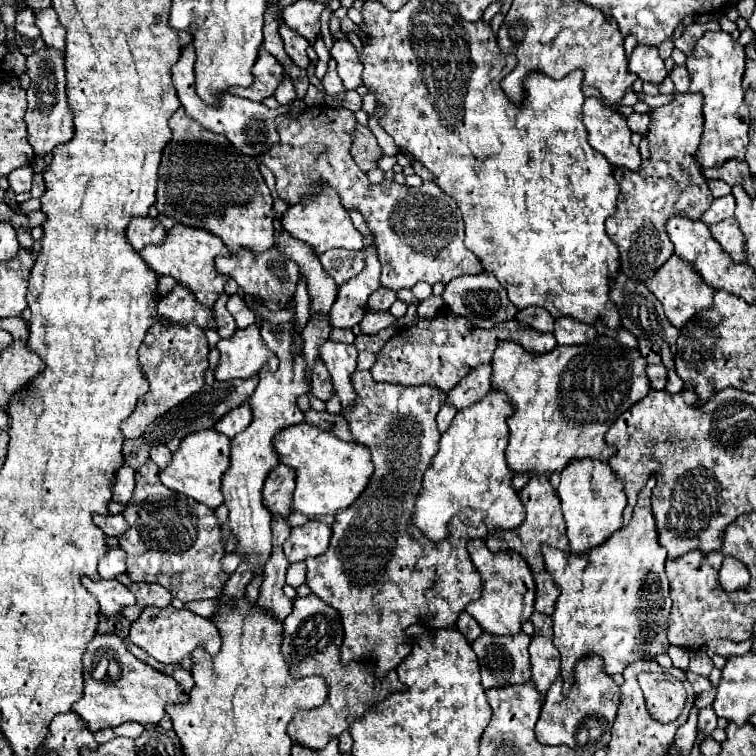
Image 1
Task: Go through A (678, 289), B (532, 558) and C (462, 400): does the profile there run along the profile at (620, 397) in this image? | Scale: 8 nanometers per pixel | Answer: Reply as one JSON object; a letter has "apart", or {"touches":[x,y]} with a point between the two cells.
{"A":"apart","B":{"touches":[539,475]},"C":{"touches":[490,376]}}

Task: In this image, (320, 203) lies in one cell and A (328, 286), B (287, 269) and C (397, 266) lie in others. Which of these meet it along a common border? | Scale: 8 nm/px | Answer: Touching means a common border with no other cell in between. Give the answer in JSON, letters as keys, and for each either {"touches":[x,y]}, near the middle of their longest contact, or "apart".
{"A":{"touches":[301,240]},"B":"apart","C":{"touches":[328,186]}}

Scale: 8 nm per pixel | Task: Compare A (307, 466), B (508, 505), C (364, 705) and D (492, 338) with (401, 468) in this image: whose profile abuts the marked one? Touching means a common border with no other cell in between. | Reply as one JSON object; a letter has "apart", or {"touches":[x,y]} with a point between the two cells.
{"A":{"touches":[369,480]},"B":{"touches":[451,518]},"C":{"touches":[342,641]},"D":{"touches":[405,385]}}

